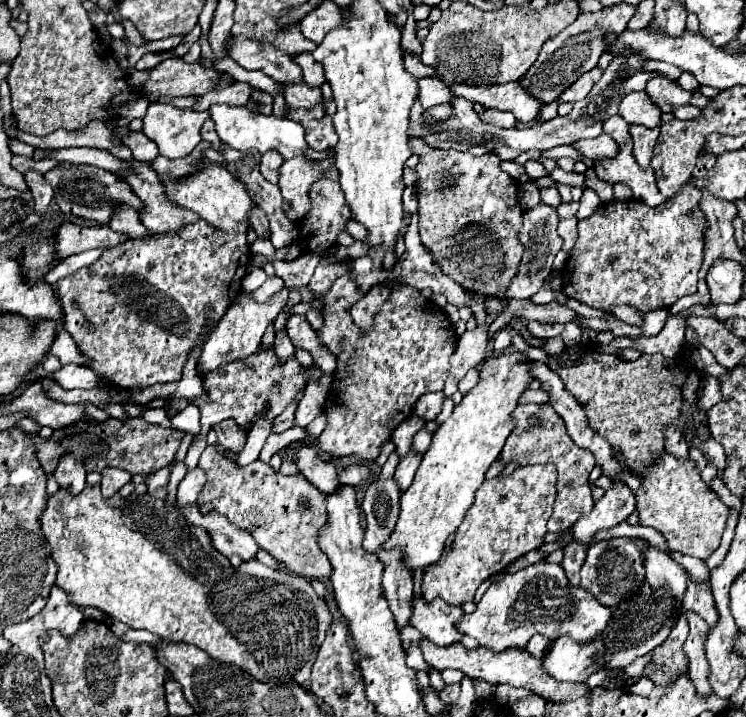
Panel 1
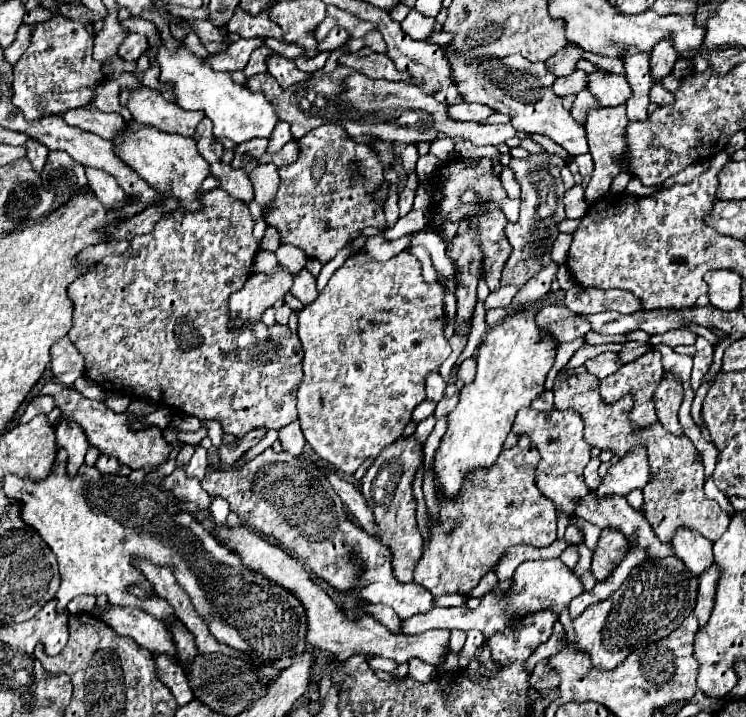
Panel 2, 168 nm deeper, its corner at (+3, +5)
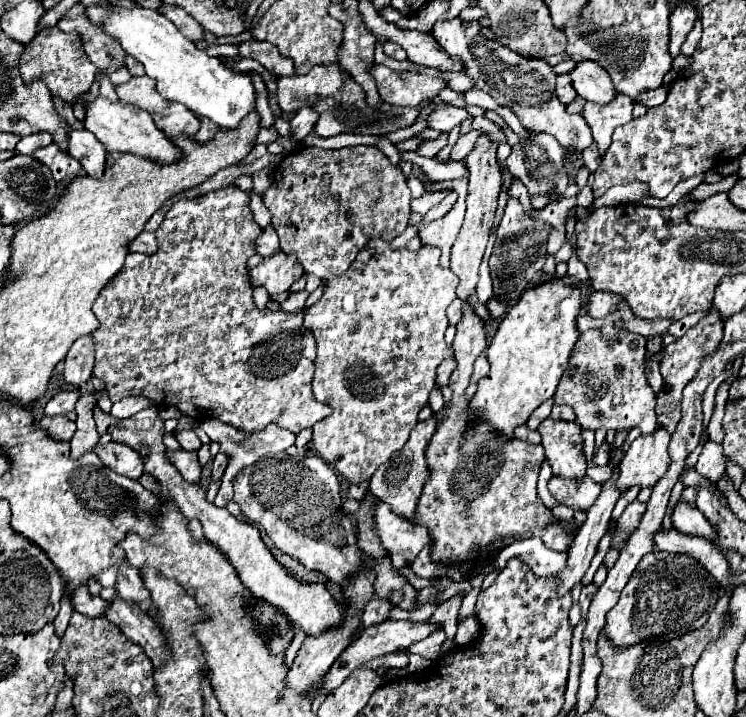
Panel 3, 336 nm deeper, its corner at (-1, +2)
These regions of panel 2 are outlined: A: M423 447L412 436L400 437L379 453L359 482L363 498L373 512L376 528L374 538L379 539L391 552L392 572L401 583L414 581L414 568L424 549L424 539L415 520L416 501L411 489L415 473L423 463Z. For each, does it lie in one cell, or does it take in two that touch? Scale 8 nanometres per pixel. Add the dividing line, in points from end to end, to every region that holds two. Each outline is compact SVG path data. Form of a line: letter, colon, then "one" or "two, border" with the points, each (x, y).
A: one

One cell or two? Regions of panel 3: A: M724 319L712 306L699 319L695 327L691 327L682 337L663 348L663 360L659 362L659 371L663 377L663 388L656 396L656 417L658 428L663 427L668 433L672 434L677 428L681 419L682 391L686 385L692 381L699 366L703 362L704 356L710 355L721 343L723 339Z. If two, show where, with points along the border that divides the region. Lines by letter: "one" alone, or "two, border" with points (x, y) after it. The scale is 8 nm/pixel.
A: one

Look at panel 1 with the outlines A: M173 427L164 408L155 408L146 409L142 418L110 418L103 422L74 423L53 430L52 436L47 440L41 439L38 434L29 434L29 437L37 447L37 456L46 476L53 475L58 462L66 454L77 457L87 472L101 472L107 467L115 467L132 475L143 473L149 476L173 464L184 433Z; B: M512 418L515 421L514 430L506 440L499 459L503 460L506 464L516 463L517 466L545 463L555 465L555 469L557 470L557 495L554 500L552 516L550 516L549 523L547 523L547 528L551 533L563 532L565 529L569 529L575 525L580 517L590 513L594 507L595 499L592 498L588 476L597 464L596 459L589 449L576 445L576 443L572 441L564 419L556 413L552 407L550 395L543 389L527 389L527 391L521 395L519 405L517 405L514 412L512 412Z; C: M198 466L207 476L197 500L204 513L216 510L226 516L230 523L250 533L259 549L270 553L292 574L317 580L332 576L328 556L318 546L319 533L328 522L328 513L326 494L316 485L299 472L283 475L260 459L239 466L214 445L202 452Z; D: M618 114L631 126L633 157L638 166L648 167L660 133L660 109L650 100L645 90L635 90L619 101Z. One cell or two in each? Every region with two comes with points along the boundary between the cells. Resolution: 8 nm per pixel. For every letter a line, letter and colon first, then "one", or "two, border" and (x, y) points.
A: two, border (142, 418), (153, 424), (157, 423), (164, 428), (172, 428)
B: two, border (520, 403), (535, 403), (550, 404)
C: one
D: two, border (630, 125), (645, 126), (659, 126)

